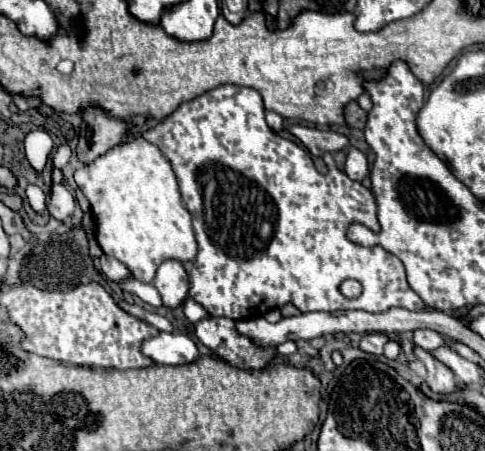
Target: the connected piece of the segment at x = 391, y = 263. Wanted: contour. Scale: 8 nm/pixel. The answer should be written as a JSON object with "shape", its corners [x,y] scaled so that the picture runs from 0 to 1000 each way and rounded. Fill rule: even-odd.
{"shape":[[[449,191],[392,226],[379,226],[359,253],[351,253],[338,271],[330,271],[326,279],[309,284],[297,293],[297,306],[313,319],[322,319],[330,328],[330,337],[351,355],[355,364],[355,377],[367,395],[367,408],[371,408],[371,430],[375,430],[375,443],[388,461],[388,470],[396,475],[396,497],[400,497],[400,519],[404,519],[404,532],[408,532],[408,563],[404,563],[404,576],[400,576],[400,590],[392,599],[392,647],[388,656],[400,661],[400,670],[416,674],[416,683],[425,683],[425,692],[433,701],[466,701],[466,705],[478,705],[478,710],[507,710],[507,705],[532,705],[532,701],[544,701],[553,687],[561,683],[577,683],[594,670],[602,670],[619,692],[652,692],[652,687],[668,687],[668,692],[705,692],[705,687],[755,687],[755,692],[792,692],[800,683],[837,683],[837,687],[870,687],[878,683],[878,674],[870,670],[870,661],[841,634],[837,625],[837,603],[833,603],[833,585],[825,581],[825,572],[816,572],[812,563],[796,559],[788,545],[767,545],[763,554],[755,550],[734,550],[726,537],[718,537],[713,528],[713,501],[722,492],[751,492],[763,510],[771,514],[784,514],[784,497],[779,497],[779,483],[775,483],[775,452],[771,452],[771,435],[767,426],[746,412],[742,404],[730,404],[722,399],[709,381],[701,381],[685,355],[680,341],[672,341],[672,368],[676,368],[676,381],[672,386],[660,386],[652,373],[647,373],[647,359],[639,350],[639,341],[590,310],[590,306],[577,306],[573,297],[565,297],[548,266],[544,266],[544,231],[540,231],[540,217],[536,208],[524,200],[524,195],[487,195],[487,191]],[[709,616],[730,616],[746,630],[746,652],[734,661],[734,665],[713,665],[697,634]]]}

